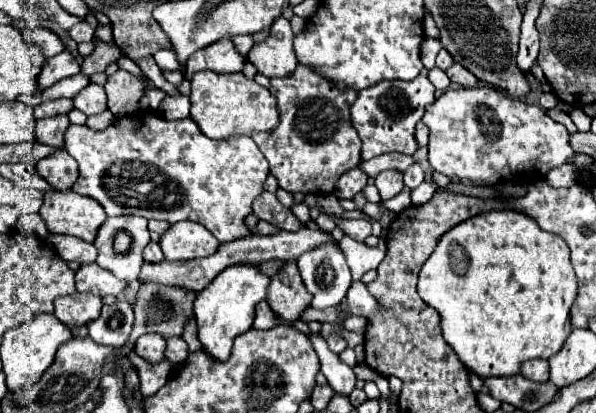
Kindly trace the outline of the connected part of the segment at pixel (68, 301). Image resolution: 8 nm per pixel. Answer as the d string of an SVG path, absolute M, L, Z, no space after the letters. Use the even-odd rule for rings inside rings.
M72 293L54 301L54 315L72 331L72 327L86 325L100 315L102 299L90 293Z

